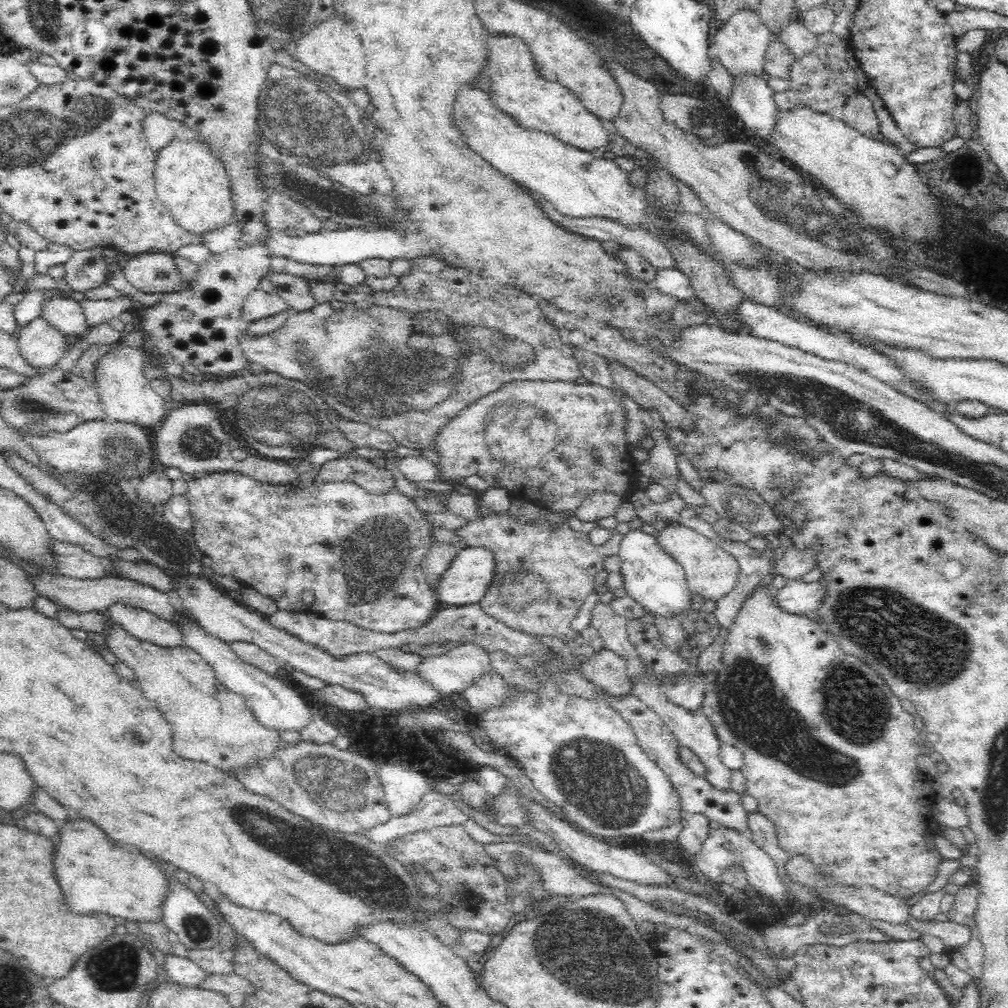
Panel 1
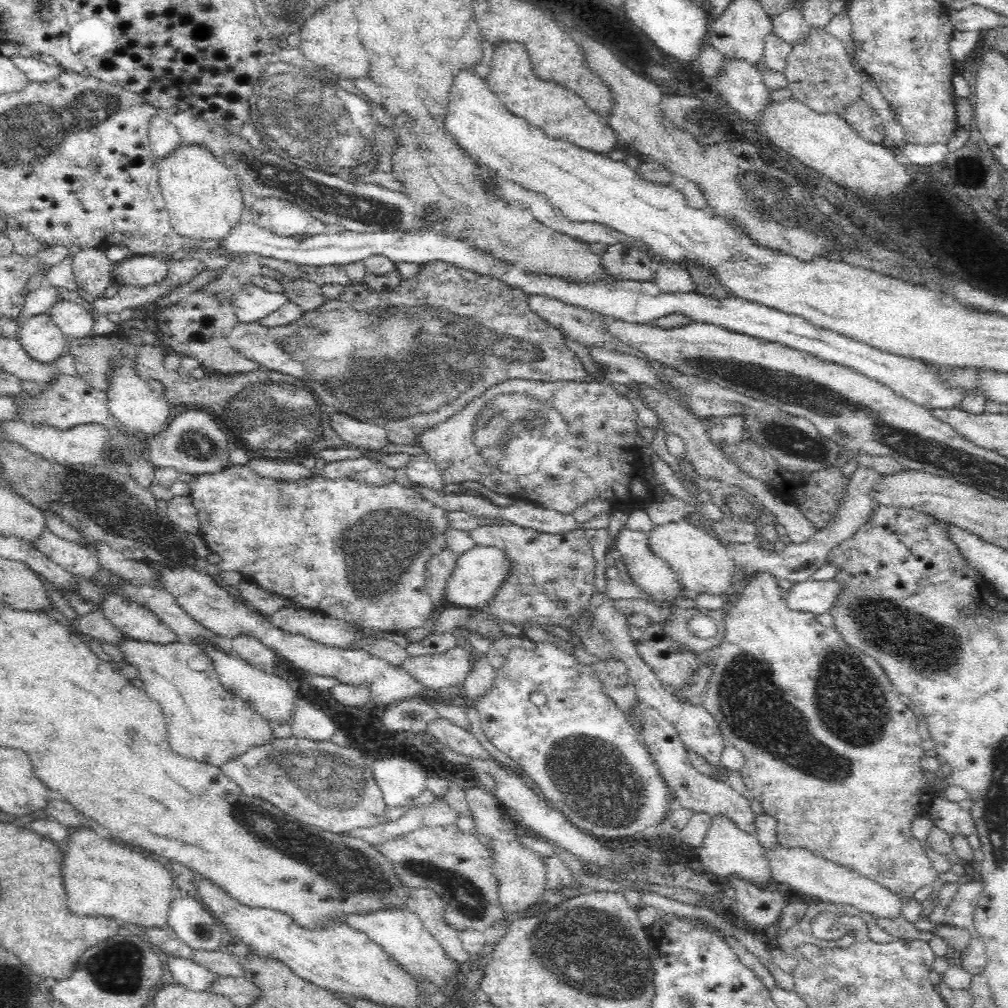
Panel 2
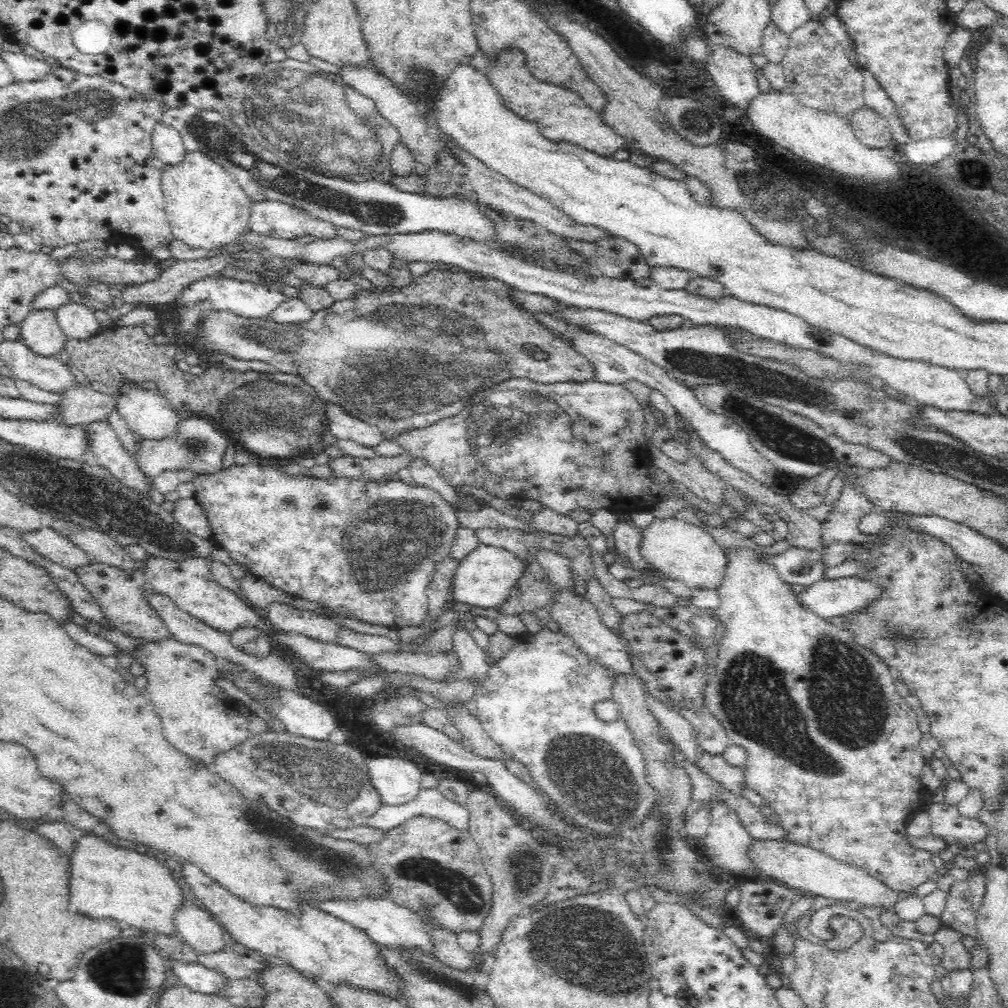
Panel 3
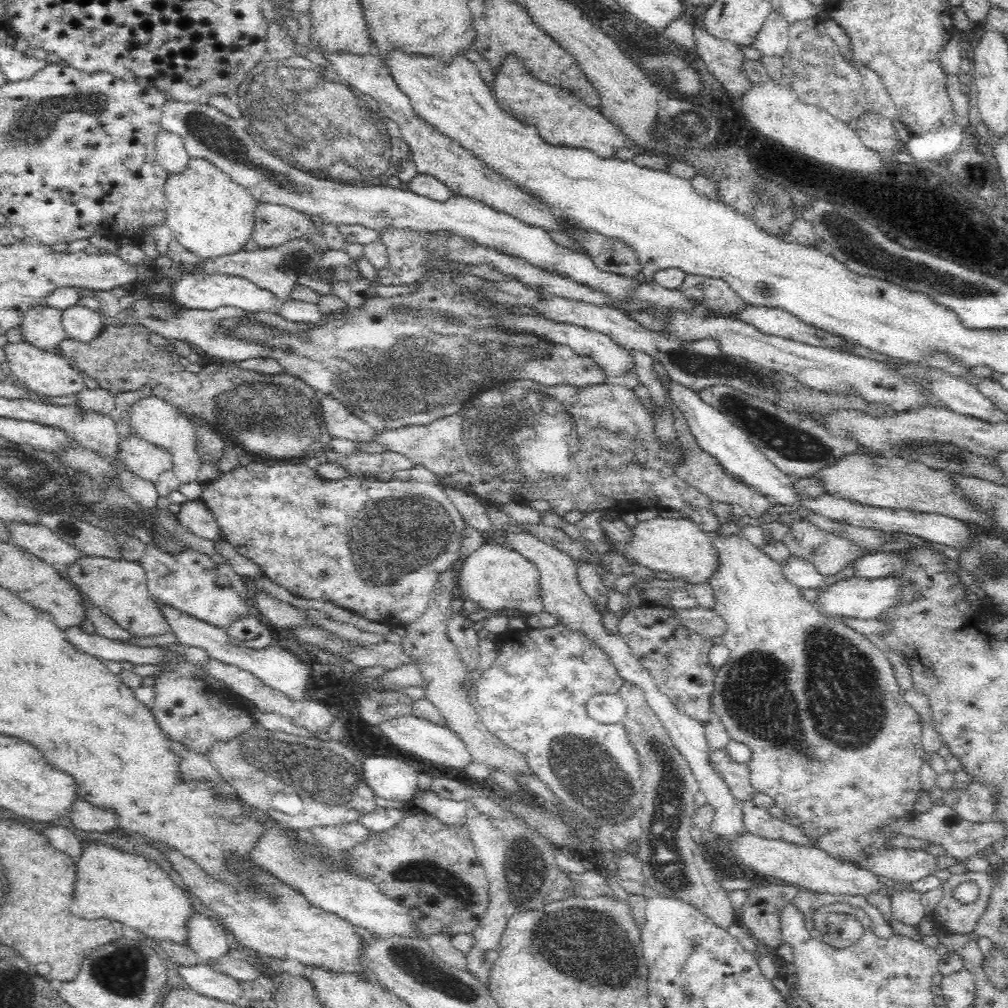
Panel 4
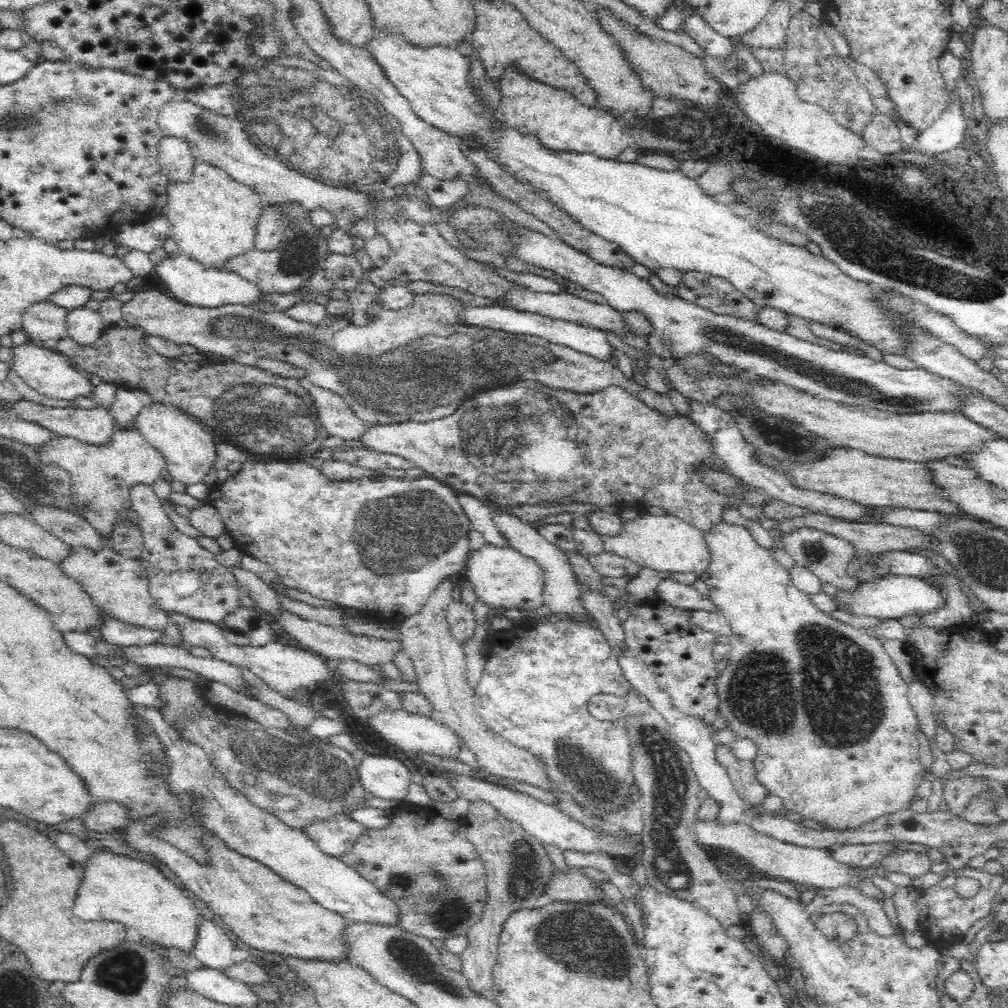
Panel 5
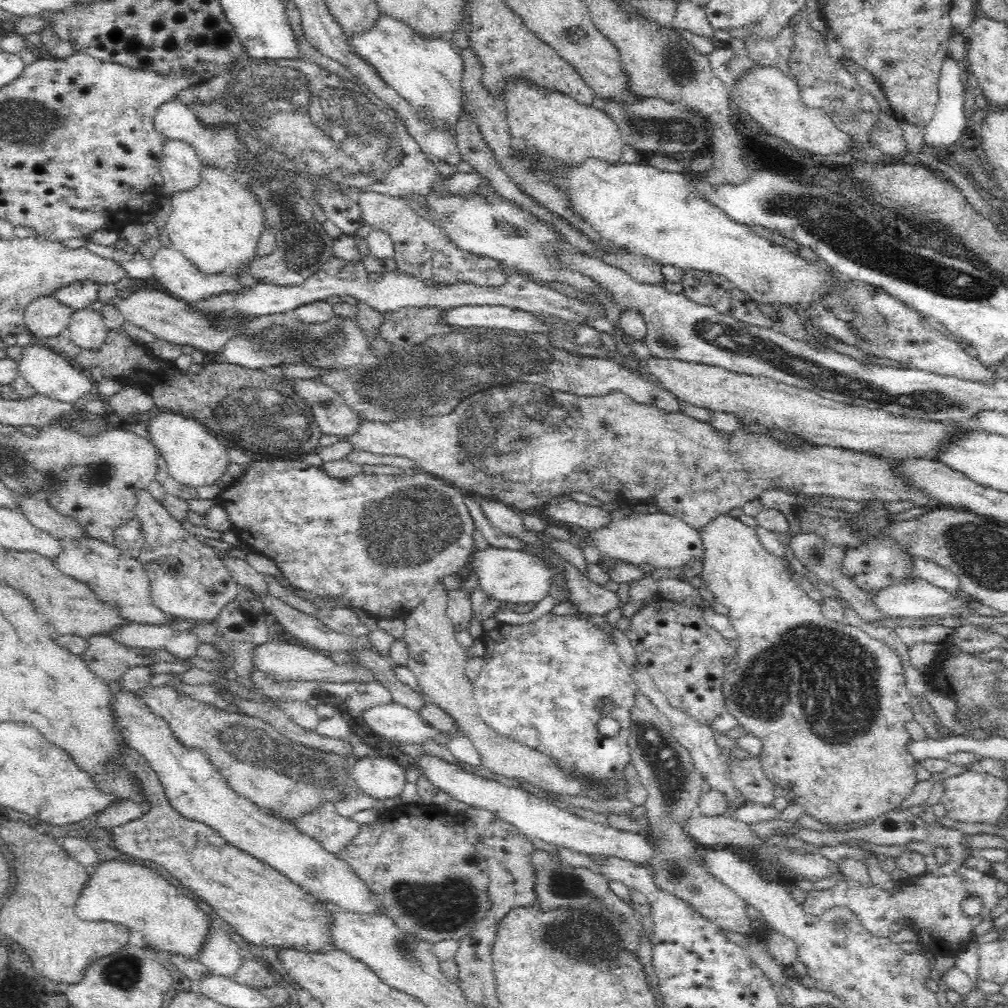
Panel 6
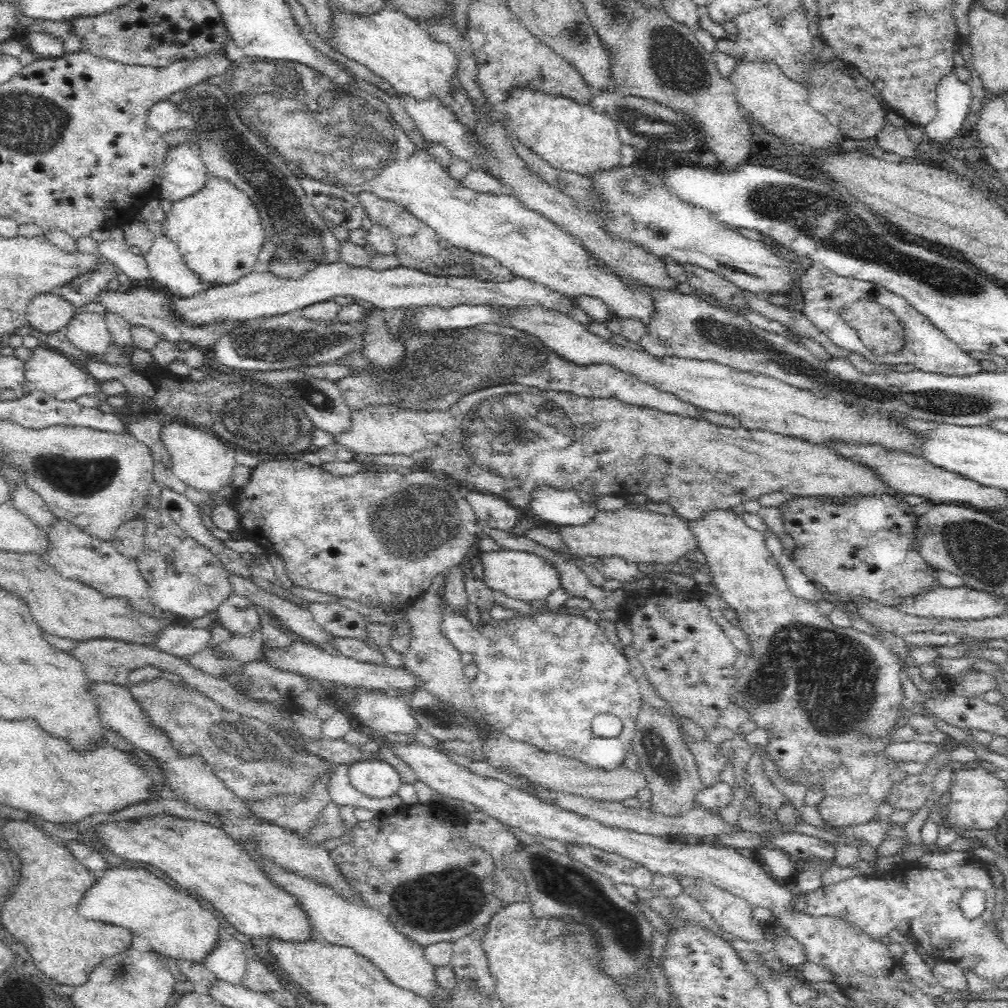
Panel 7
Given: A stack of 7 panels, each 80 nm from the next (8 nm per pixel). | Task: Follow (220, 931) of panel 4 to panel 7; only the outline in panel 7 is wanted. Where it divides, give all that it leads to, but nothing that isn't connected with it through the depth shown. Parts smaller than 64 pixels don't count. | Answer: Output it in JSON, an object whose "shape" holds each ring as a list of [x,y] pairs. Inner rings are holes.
{"shape":[[[224,934],[218,946],[206,956],[204,964],[219,980],[241,986],[249,959],[244,954],[244,945]]]}

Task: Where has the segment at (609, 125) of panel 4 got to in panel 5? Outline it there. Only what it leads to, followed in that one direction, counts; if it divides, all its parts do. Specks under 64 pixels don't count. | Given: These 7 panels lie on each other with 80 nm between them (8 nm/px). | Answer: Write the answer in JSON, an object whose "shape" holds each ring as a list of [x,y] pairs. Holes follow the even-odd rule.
{"shape":[[[508,69],[502,75],[498,87],[501,94],[500,110],[506,126],[518,134],[533,134],[550,152],[593,154],[600,159],[617,161],[630,144],[612,112],[598,106],[584,106],[562,89],[542,84],[514,69]]]}

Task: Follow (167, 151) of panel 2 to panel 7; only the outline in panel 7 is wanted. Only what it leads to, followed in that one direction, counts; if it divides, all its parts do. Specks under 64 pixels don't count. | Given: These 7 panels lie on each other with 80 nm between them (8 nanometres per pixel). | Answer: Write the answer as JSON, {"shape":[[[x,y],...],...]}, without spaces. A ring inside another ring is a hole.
{"shape":[[[178,146],[167,152],[159,198],[173,203],[197,194],[209,180],[209,170],[192,147]]]}

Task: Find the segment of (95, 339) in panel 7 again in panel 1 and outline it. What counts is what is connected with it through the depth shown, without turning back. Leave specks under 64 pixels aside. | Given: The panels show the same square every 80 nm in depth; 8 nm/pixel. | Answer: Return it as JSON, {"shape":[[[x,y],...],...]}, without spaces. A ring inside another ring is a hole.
{"shape":[[[52,298],[44,306],[41,316],[60,330],[63,335],[86,336],[91,327],[86,321],[81,304],[73,298]]]}

